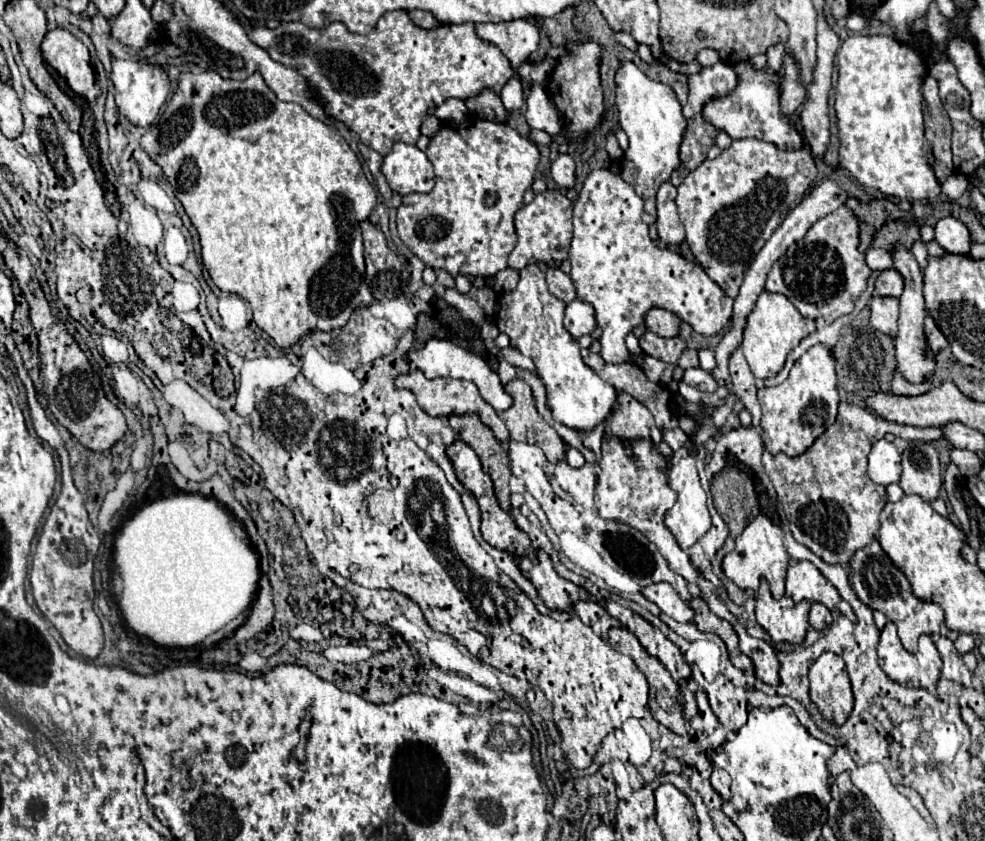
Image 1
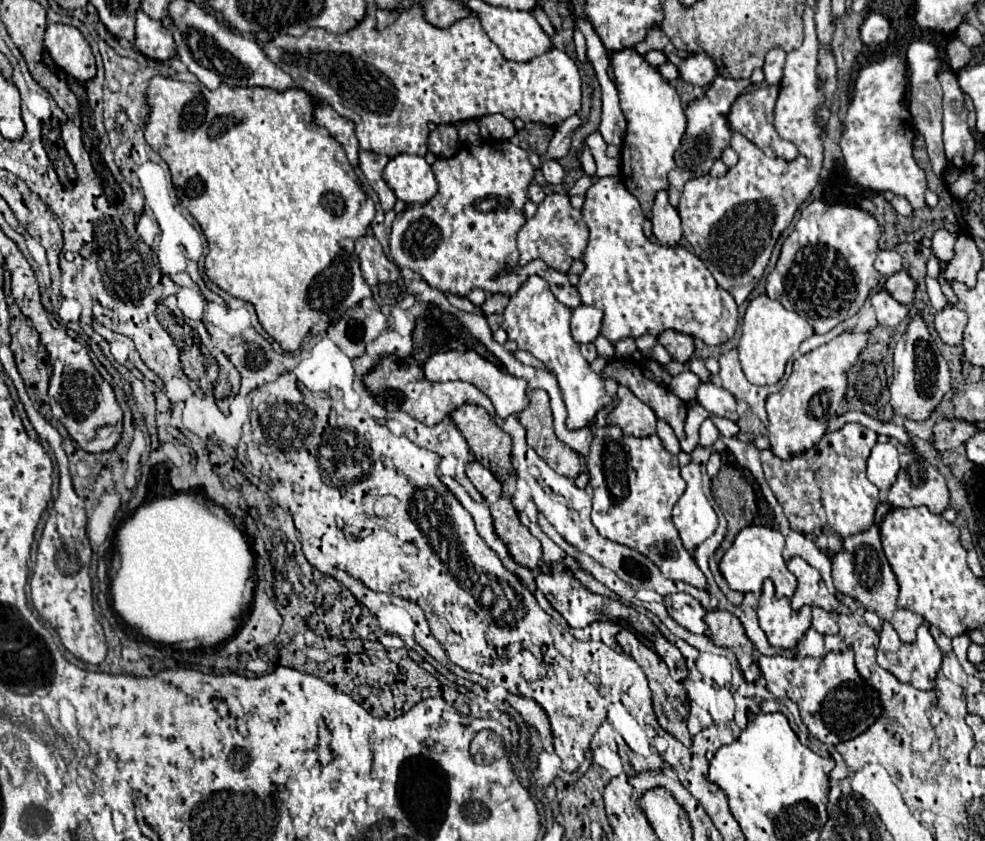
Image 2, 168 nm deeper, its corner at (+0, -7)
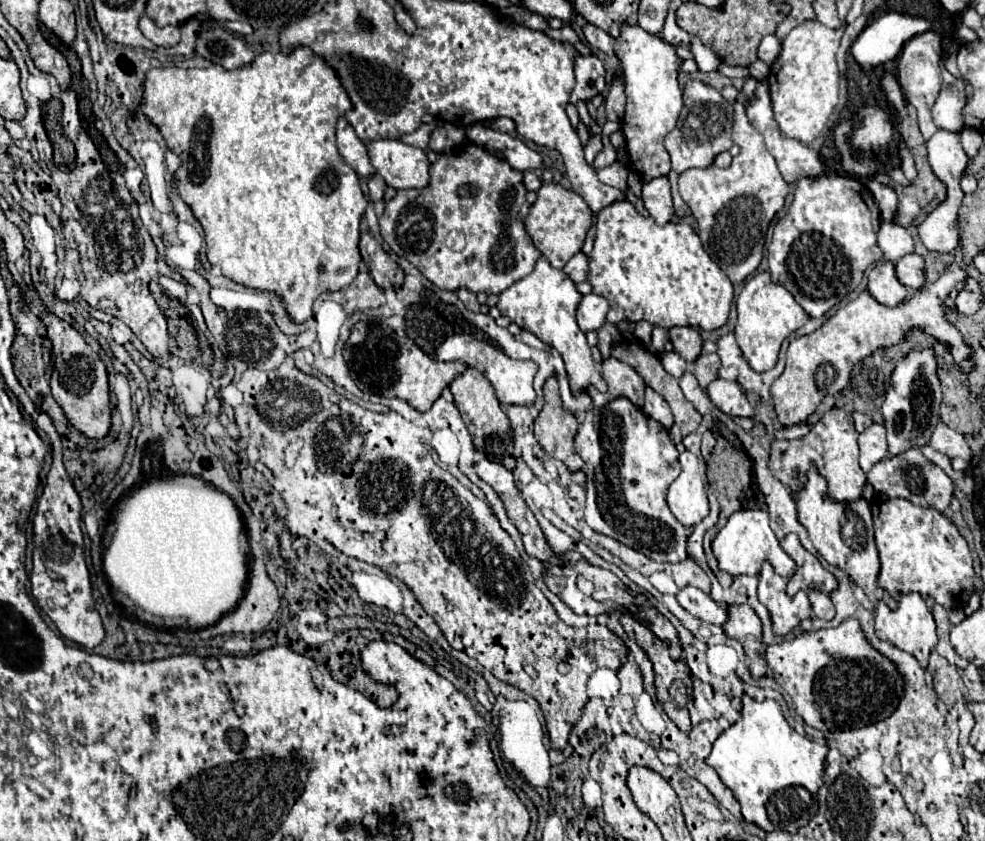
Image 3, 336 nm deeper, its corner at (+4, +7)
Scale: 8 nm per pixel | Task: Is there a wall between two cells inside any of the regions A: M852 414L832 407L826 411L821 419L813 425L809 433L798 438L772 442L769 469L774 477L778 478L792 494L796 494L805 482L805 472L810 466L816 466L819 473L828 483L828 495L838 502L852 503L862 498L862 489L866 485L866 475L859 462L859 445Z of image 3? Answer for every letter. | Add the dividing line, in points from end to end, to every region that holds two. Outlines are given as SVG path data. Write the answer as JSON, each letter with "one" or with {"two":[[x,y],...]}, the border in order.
{"A":"one"}

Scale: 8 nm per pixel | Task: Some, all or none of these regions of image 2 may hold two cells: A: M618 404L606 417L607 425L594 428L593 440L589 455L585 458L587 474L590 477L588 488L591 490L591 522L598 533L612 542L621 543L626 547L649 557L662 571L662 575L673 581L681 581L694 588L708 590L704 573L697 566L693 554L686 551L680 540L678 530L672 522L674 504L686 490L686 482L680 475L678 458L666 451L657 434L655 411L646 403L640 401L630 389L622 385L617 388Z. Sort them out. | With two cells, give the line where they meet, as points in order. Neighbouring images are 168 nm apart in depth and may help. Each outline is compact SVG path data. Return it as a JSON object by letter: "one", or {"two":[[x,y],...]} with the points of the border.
{"A":{"two":[[607,425],[616,425],[627,436],[640,437],[656,434]]}}

